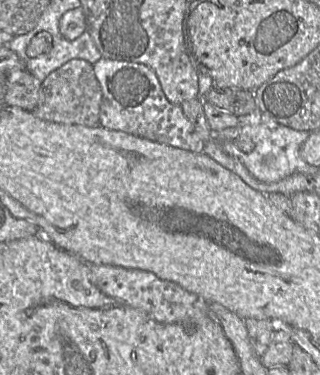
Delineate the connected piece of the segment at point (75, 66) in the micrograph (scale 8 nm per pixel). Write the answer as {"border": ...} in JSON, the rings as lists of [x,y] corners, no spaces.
{"border":[[[81,59],[66,62],[40,84],[40,99],[32,113],[38,118],[67,125],[98,126],[102,91],[93,65]]]}

